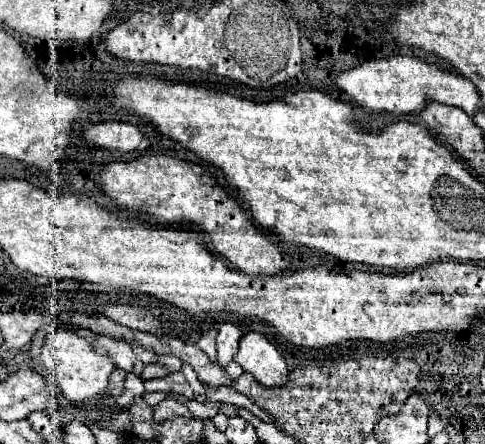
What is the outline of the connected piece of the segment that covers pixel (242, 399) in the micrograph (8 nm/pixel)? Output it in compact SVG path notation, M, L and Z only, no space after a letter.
M204 386L204 394L210 402L224 402L224 404L234 404L234 406L240 406L240 408L246 408L248 412L252 412L256 418L260 418L262 422L268 422L268 424L274 424L274 416L268 414L266 410L262 410L252 398L248 398L246 394L240 394L238 390L234 388L228 388L228 386L220 386L220 388L210 388L210 386Z

